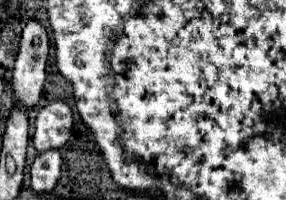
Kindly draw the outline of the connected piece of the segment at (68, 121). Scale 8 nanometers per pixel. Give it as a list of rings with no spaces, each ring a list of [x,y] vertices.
[[[51,100],[35,118],[33,144],[39,152],[61,148],[73,130],[73,112],[65,100]]]

